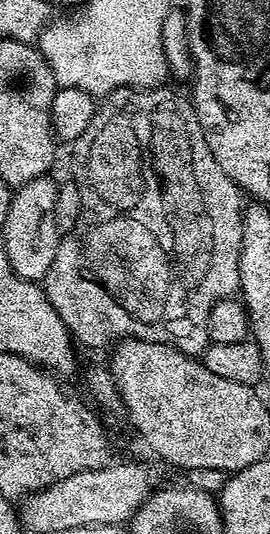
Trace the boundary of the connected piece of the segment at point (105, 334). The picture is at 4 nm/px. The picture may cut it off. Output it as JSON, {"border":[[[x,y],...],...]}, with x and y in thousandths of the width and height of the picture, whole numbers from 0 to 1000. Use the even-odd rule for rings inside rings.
{"border":[[[456,161],[407,170],[367,193],[348,225],[333,225],[319,247],[304,247],[304,255],[289,255],[289,262],[263,268],[259,273],[270,326],[263,326],[263,331],[296,354],[304,397],[289,419],[274,419],[274,427],[226,444],[215,472],[200,472],[200,494],[185,494],[185,502],[156,524],[156,541],[163,552],[185,562],[200,584],[215,584],[215,592],[230,592],[230,607],[244,607],[256,625],[293,646],[300,640],[311,648],[393,646],[389,650],[396,650],[419,637],[522,633],[544,640],[596,640],[619,648],[641,648],[681,663],[752,665],[756,654],[778,646],[770,637],[778,577],[793,577],[793,569],[807,569],[807,562],[863,556],[889,539],[881,479],[896,464],[896,412],[904,410],[896,376],[889,378],[896,358],[889,350],[859,343],[852,330],[837,330],[837,322],[822,322],[822,315],[807,315],[807,300],[756,303],[741,296],[741,292],[763,292],[763,277],[770,275],[756,255],[733,255],[726,303],[696,303],[696,281],[689,281],[696,266],[689,266],[681,232],[696,232],[704,221],[681,217],[681,213],[696,213],[711,195],[685,178],[678,184],[659,170],[607,167]],[[504,315],[607,315],[607,318],[659,318],[659,326],[652,322],[600,322],[593,330],[607,330],[607,333],[593,333],[600,348],[585,345],[585,367],[578,367],[578,348],[533,345],[533,333],[467,337],[467,345],[444,345],[452,322],[474,318],[474,322],[496,326]]]}

